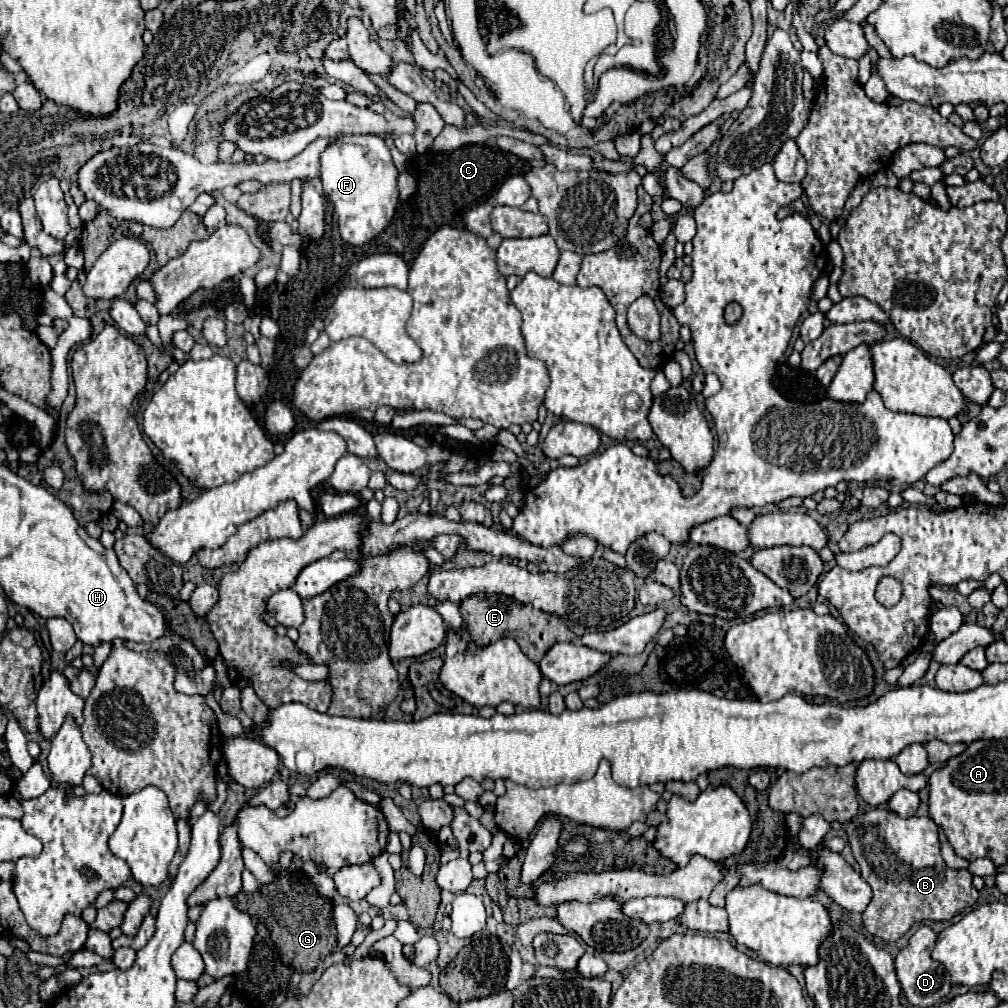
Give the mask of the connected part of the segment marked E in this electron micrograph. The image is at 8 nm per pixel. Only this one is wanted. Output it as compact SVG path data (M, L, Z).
M473 594L461 602L461 616L467 624L471 638L479 646L487 646L501 638L515 638L519 648L525 656L529 656L533 662L539 662L543 654L557 642L571 642L575 640L575 634L565 626L565 622L559 616L535 610L531 604L519 604L517 600L511 600L509 596L479 596Z

